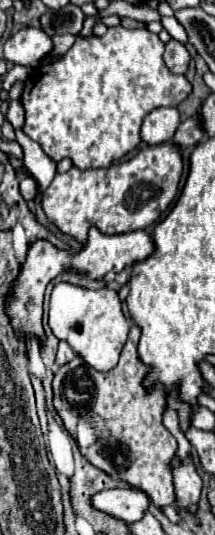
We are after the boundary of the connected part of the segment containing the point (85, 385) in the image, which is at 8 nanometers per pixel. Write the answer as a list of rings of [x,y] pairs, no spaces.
[[[134,324],[118,364],[108,372],[98,372],[86,366],[78,354],[74,360],[60,366],[52,382],[54,408],[88,462],[104,470],[108,476],[144,490],[152,504],[162,510],[164,506],[174,504],[170,464],[178,444],[162,426],[162,412],[166,408],[164,386],[160,382],[152,384],[150,390],[144,386],[144,378],[152,368],[140,360],[138,340],[140,328]]]

